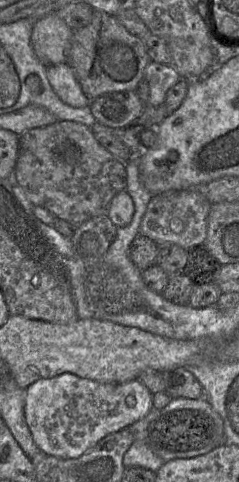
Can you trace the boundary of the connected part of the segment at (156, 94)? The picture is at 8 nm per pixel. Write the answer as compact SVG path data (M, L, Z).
M150 61L145 68L144 79L150 88L149 98L145 105L159 106L165 103L167 91L181 77L172 65Z

